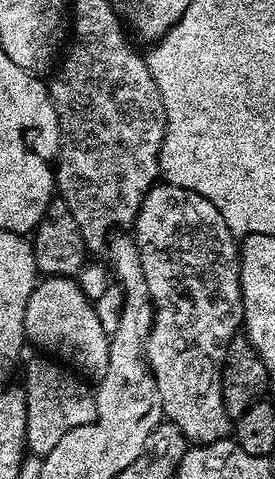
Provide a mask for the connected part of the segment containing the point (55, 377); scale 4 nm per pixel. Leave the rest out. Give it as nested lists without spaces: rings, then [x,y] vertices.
[[[49,357],[41,358],[45,359],[33,359],[26,365],[23,380],[27,397],[27,447],[37,457],[44,457],[51,448],[59,445],[63,433],[87,425],[97,417],[97,400],[90,384],[60,362]]]

